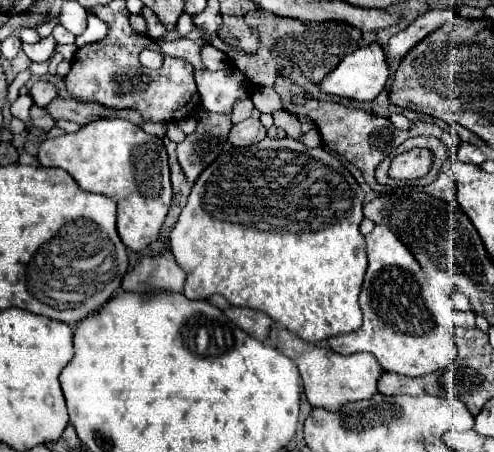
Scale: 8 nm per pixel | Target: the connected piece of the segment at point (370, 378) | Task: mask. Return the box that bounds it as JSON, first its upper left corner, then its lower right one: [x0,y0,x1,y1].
[269,324,383,410]

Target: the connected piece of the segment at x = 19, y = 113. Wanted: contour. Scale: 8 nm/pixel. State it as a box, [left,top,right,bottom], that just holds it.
[11,94,34,131]

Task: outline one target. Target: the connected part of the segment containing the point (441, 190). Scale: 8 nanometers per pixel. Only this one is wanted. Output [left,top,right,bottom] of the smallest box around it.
[423,172,457,202]

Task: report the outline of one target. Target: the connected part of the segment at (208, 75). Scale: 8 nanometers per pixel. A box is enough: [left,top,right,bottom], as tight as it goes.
[195,68,251,114]

